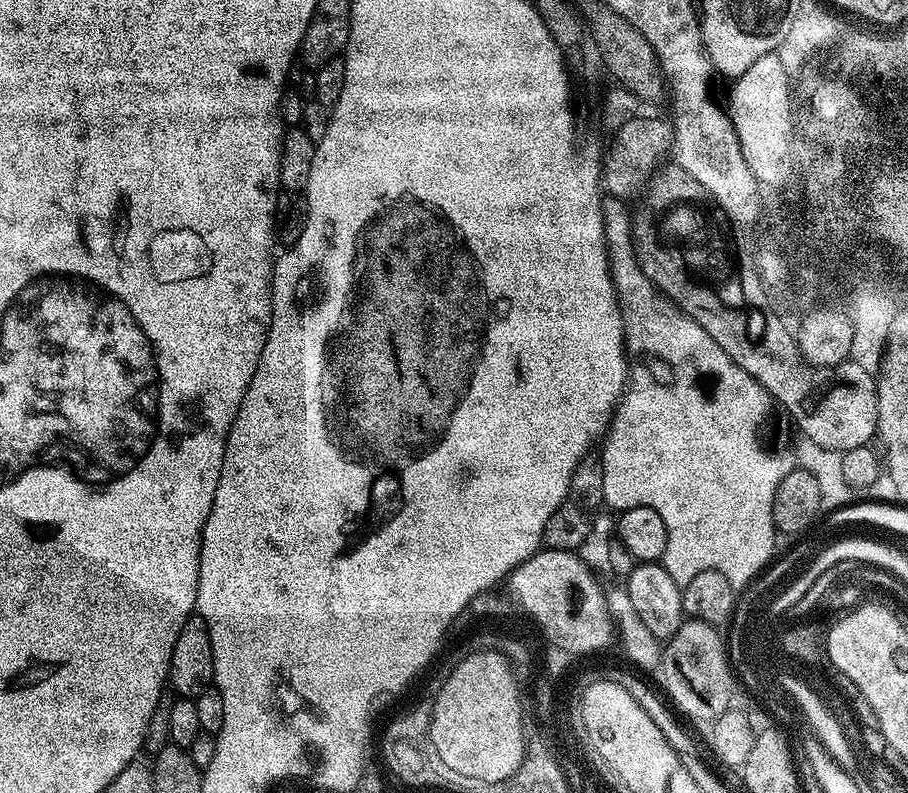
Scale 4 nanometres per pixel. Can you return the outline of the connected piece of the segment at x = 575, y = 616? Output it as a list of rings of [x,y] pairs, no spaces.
[[[550,548],[537,551],[531,560],[510,573],[510,587],[519,592],[524,604],[548,625],[548,632],[558,645],[572,649],[596,648],[609,641],[609,625],[613,618],[605,589],[600,589],[595,574],[578,556],[575,551]]]

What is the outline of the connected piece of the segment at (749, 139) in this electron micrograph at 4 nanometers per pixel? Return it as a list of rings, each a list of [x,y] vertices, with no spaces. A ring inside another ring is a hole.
[[[766,54],[746,70],[746,74],[735,77],[730,96],[730,104],[726,106],[728,119],[732,121],[736,137],[740,143],[742,154],[746,158],[746,166],[757,179],[761,176],[778,176],[776,170],[784,168],[784,156],[788,156],[788,92],[784,92],[784,72],[780,71],[780,64]]]

